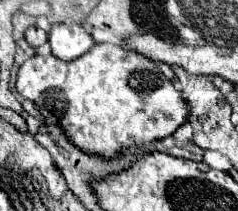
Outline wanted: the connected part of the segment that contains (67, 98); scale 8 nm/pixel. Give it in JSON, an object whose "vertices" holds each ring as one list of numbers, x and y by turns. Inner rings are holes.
{"vertices":[[95,44,87,54,71,62,57,56,33,56,17,70,17,92,33,100,43,116,55,116,67,136,85,152,115,156,121,148,133,148,141,142,153,142,171,136,187,120,187,106,181,92,161,74,157,64,143,54,115,44]]}

